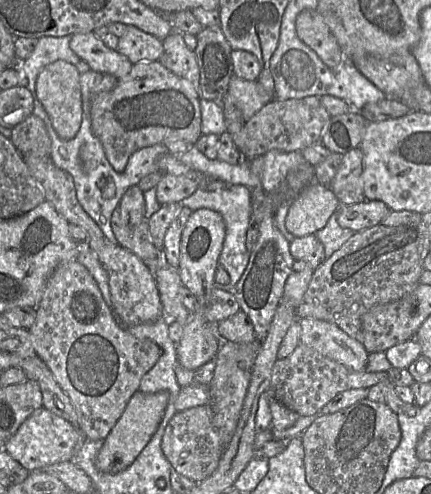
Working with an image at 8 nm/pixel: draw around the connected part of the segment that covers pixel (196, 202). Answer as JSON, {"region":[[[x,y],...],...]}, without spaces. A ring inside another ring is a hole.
{"region":[[[231,184],[225,189],[215,191],[198,188],[191,196],[182,200],[180,204],[192,211],[201,208],[211,209],[222,216],[226,226],[226,235],[217,268],[222,267],[227,271],[229,281],[221,284],[215,282],[215,288],[233,293],[234,287],[243,275],[250,257],[250,250],[246,246],[246,234],[251,218],[250,189],[240,184]]]}

